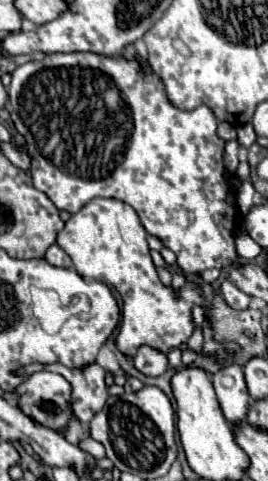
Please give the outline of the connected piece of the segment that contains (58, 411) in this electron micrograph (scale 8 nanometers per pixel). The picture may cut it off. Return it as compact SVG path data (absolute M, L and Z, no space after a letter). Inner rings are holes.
M36 372L36 374L30 374L16 390L16 394L20 394L20 410L30 416L32 420L52 428L52 430L66 430L66 440L72 442L72 444L78 444L84 436L88 436L84 430L82 430L82 424L72 416L72 410L70 410L70 394L72 394L72 388L68 386L68 380L62 378L60 374L54 374L54 372Z

